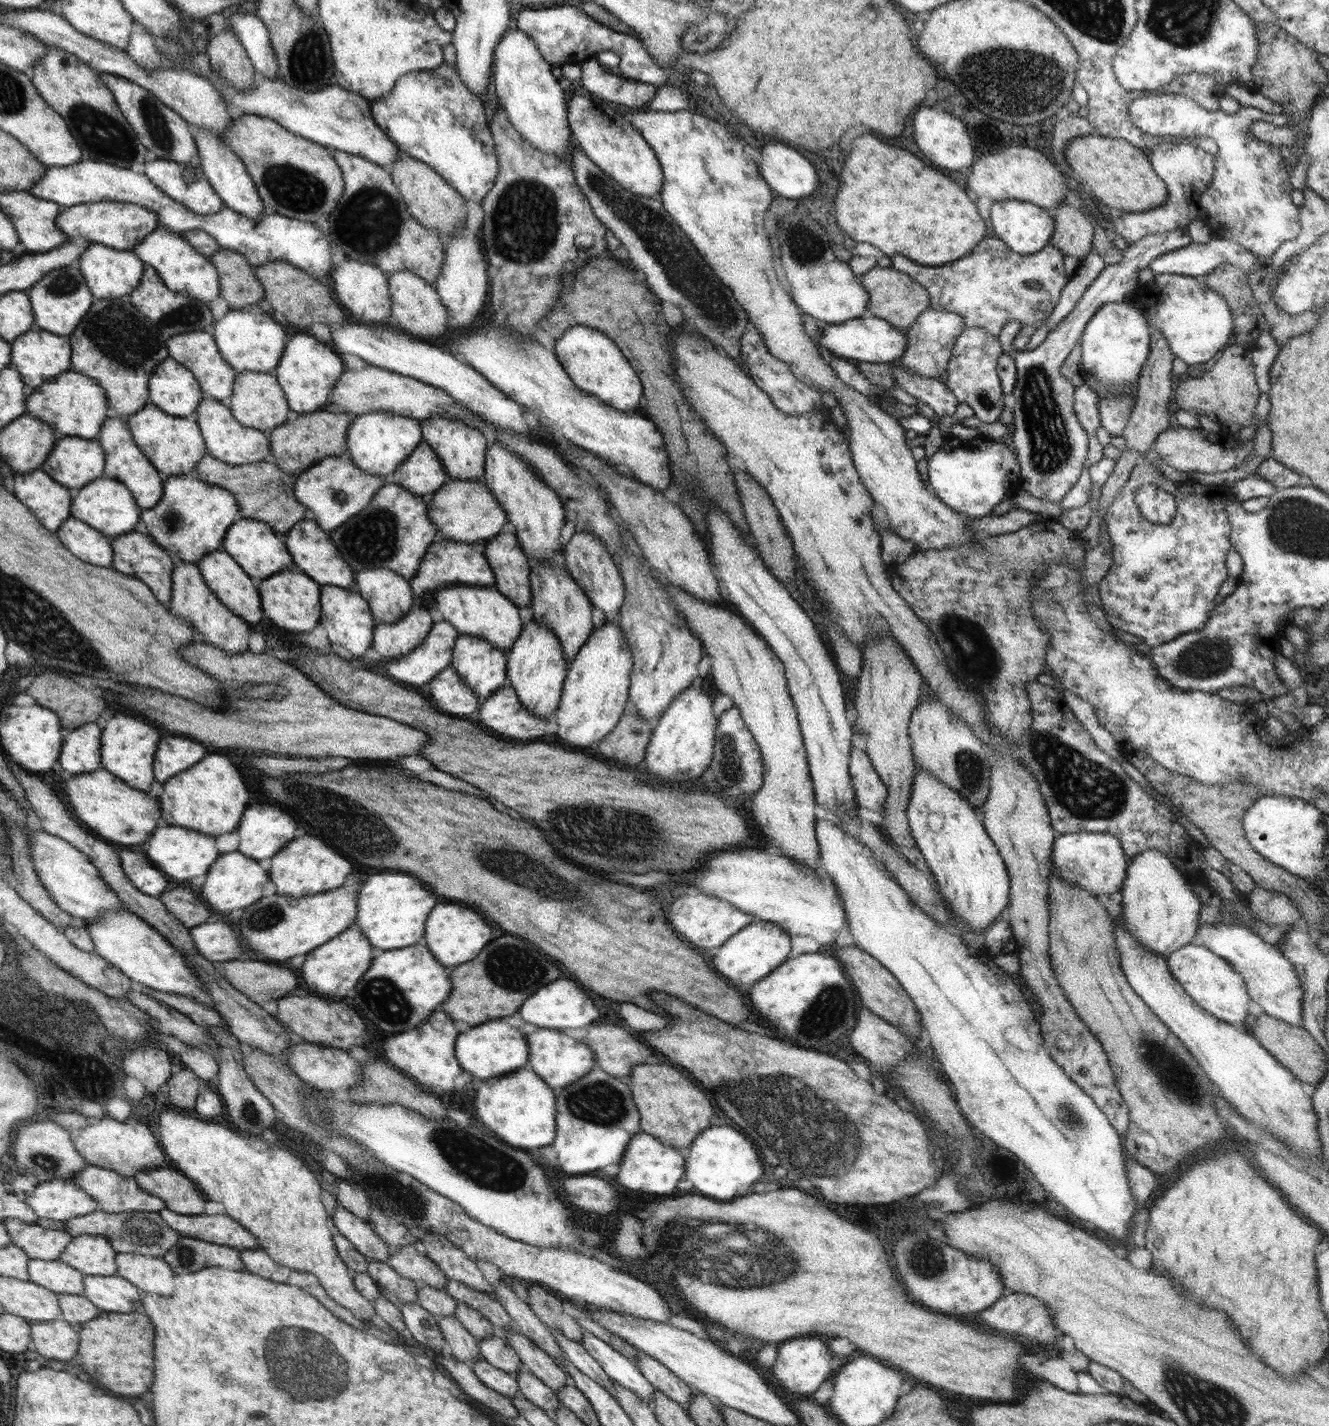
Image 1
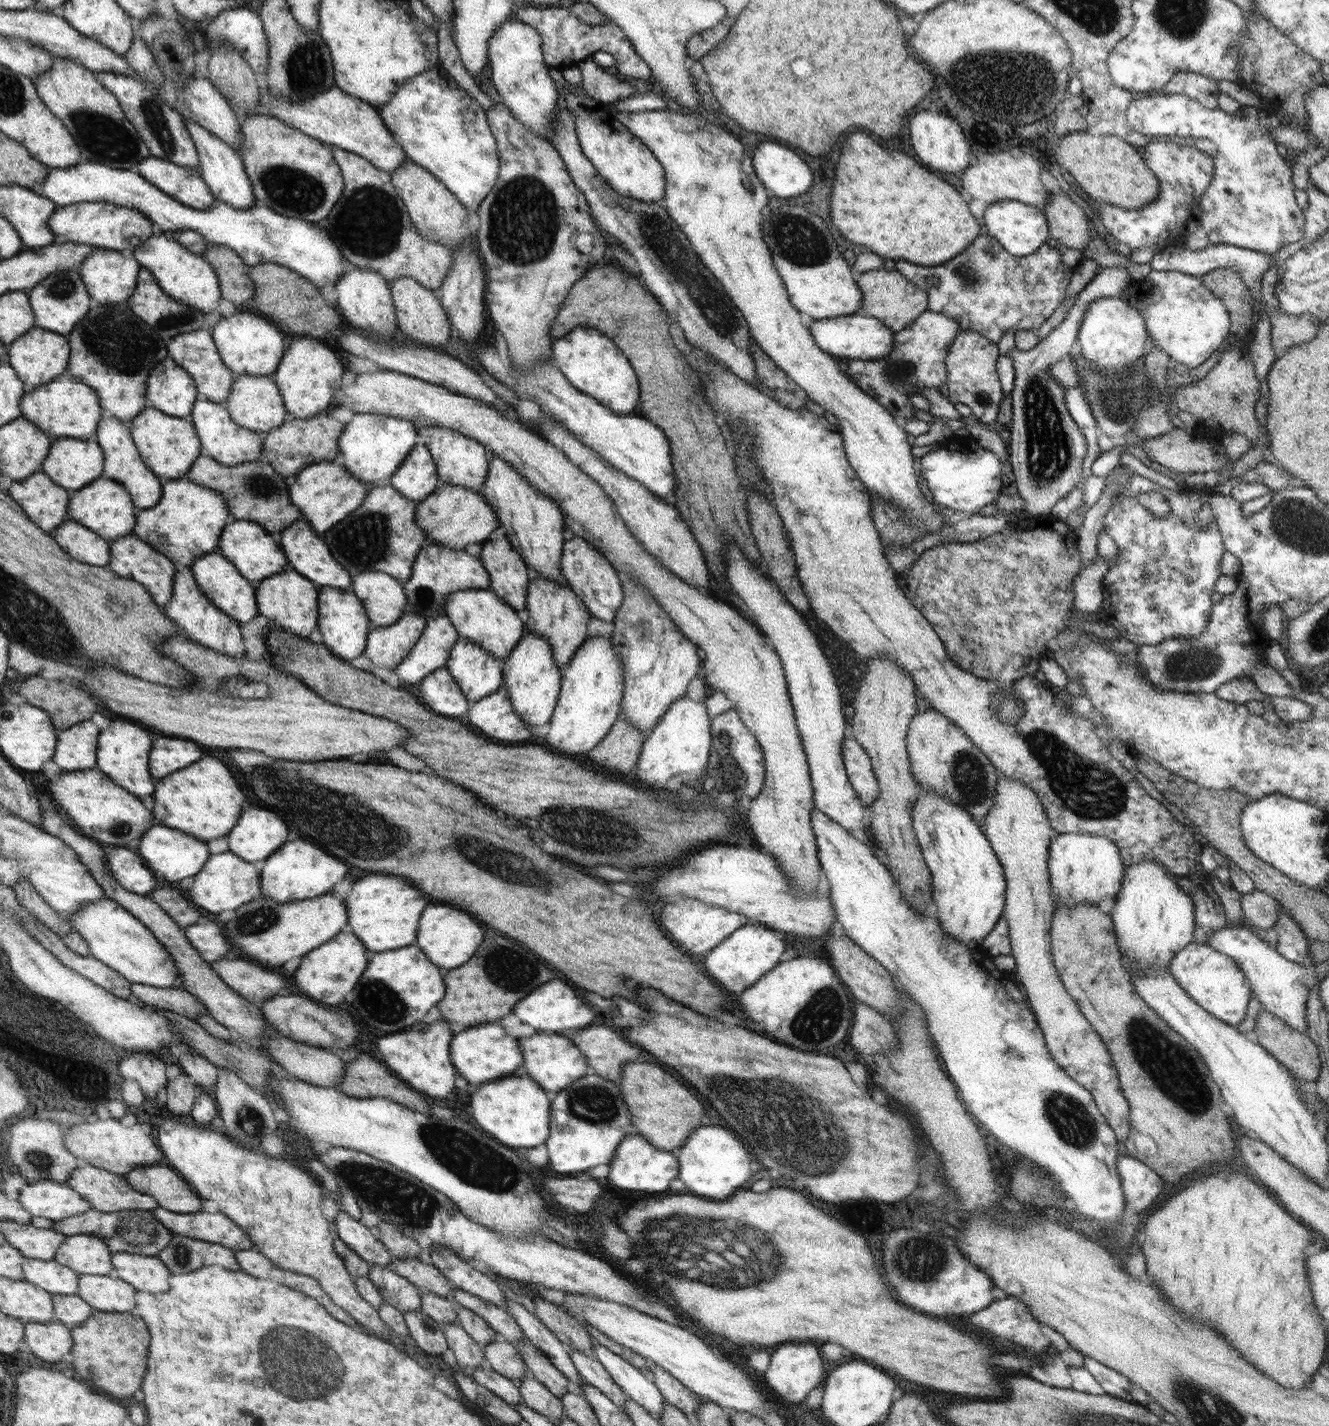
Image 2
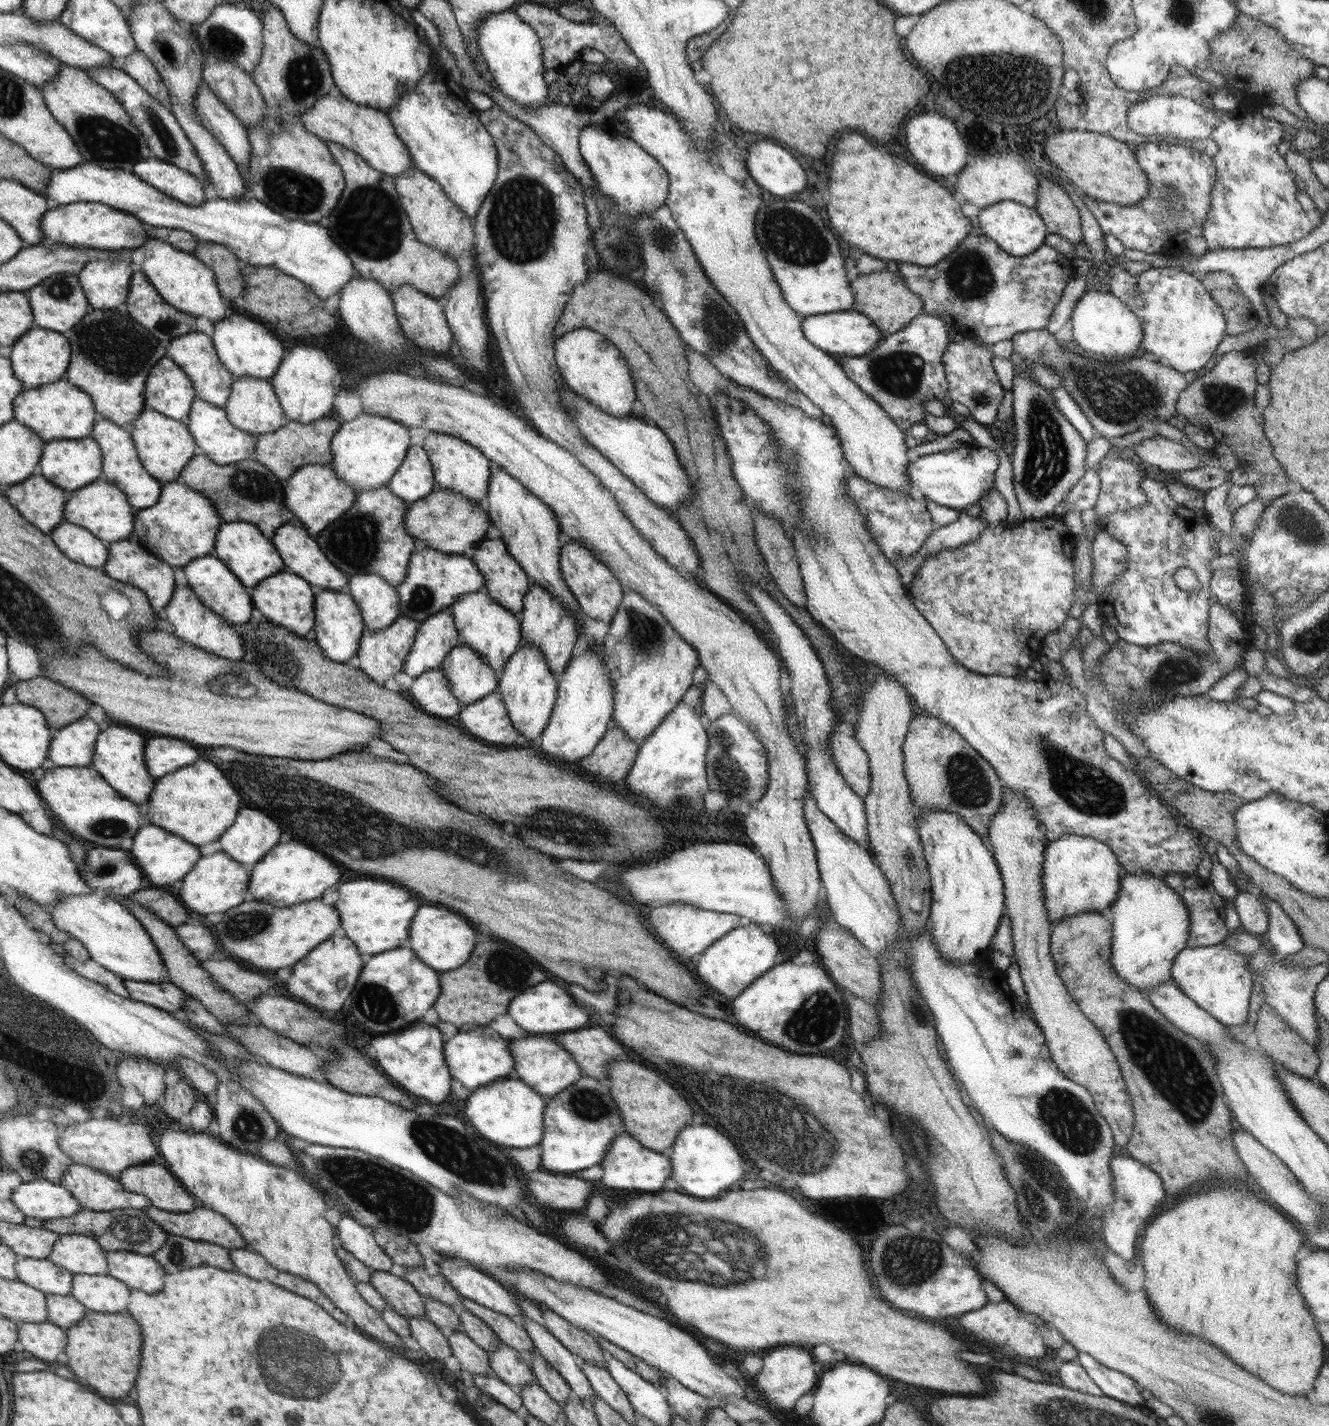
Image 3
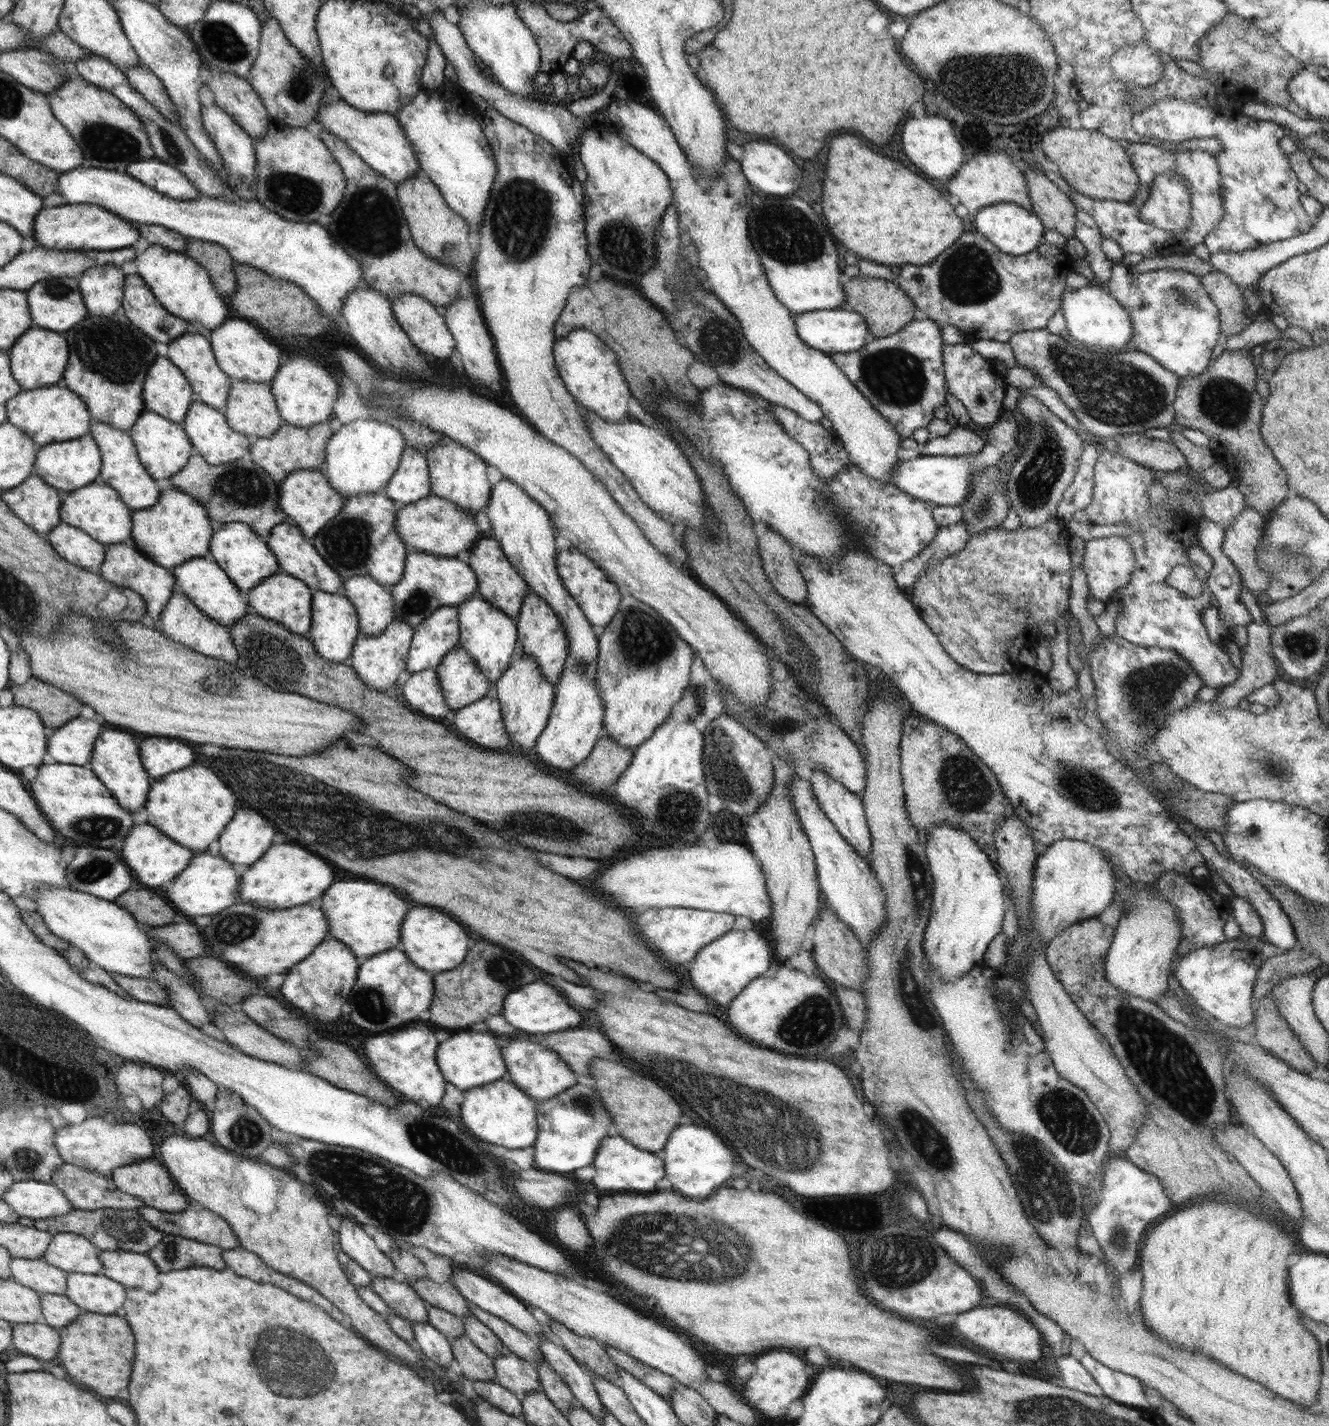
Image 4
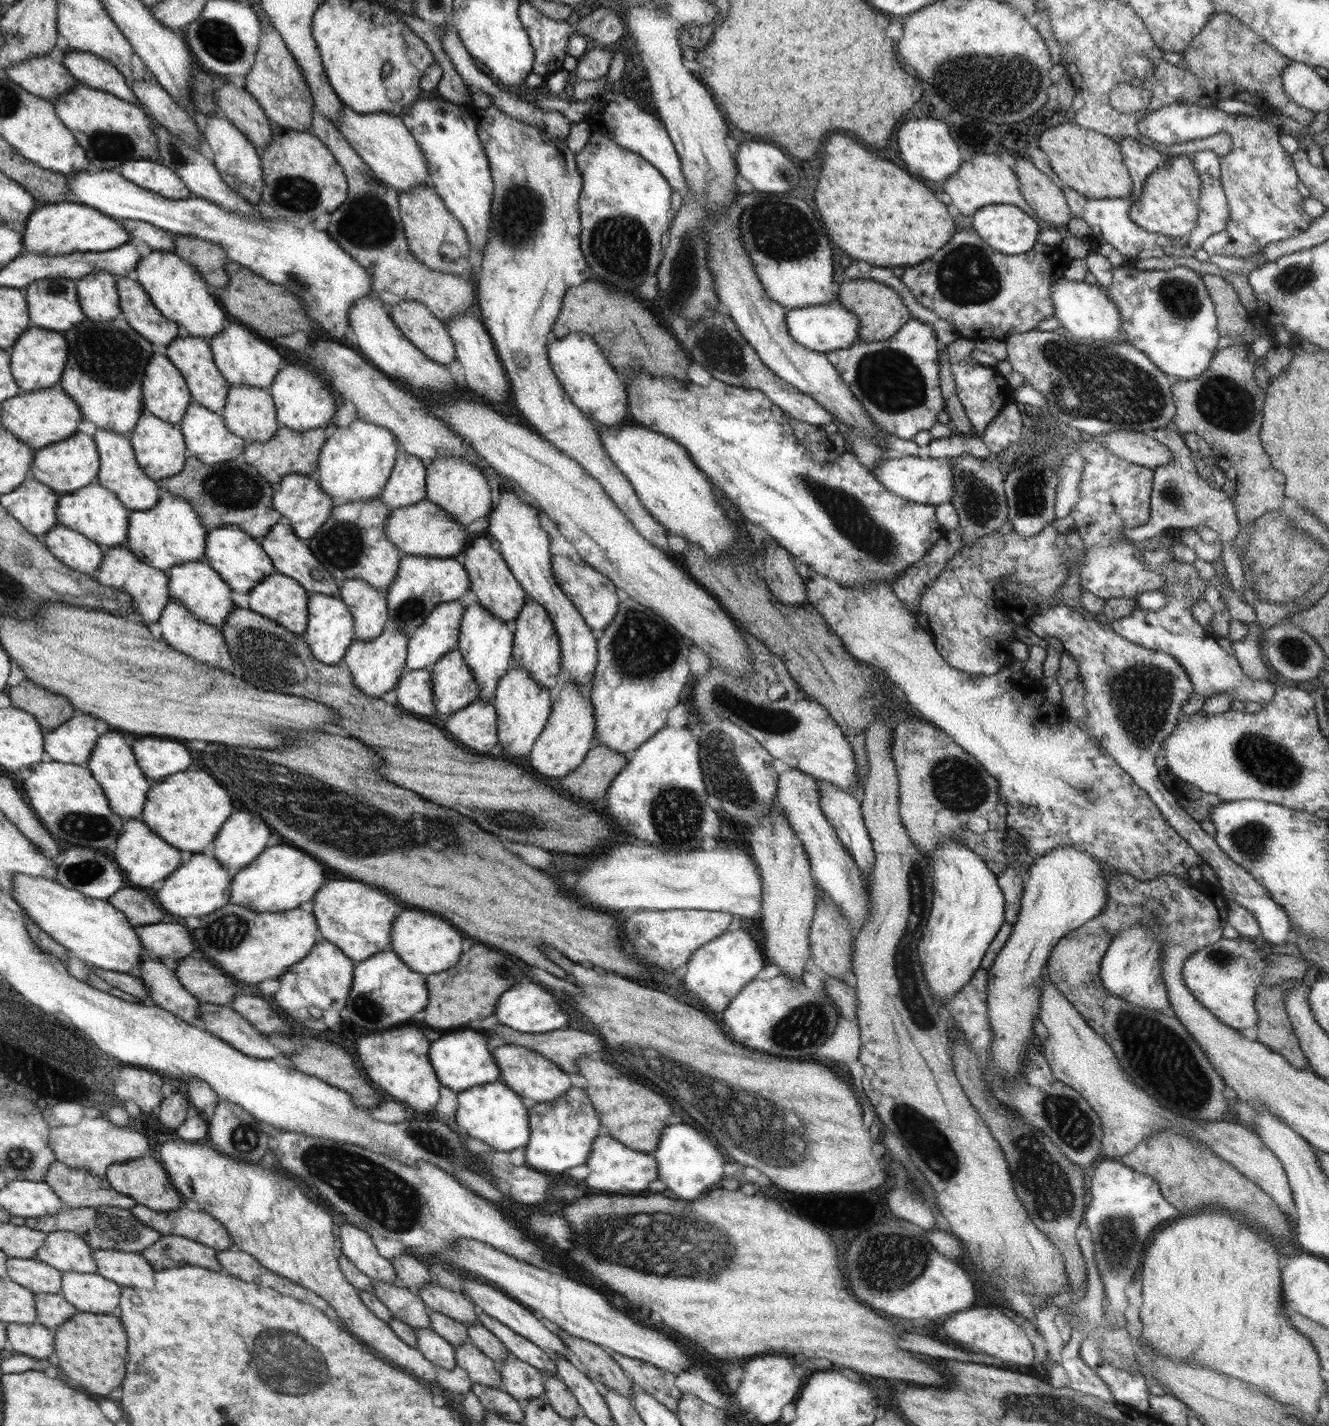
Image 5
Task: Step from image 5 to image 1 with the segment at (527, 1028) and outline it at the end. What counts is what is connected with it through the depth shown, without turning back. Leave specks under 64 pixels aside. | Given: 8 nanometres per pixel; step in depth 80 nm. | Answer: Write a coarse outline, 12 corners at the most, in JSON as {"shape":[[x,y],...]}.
{"shape":[[572,980],[532,994],[519,1013],[538,1029],[590,1026],[600,1016]]}

